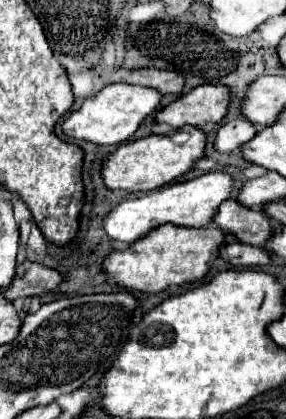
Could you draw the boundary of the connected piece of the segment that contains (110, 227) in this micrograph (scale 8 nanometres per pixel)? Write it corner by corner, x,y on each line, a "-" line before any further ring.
209,172
209,174
203,174
203,176
187,180
187,182
175,182
161,190
149,192
141,198
127,200
127,202
119,204
117,208
113,208
105,216
105,232
113,240
133,244
139,238
147,236
153,228
169,224
169,222
175,226
195,226
195,228
209,226
213,222
221,202
225,202
231,196
231,190
233,190
233,176
227,172

